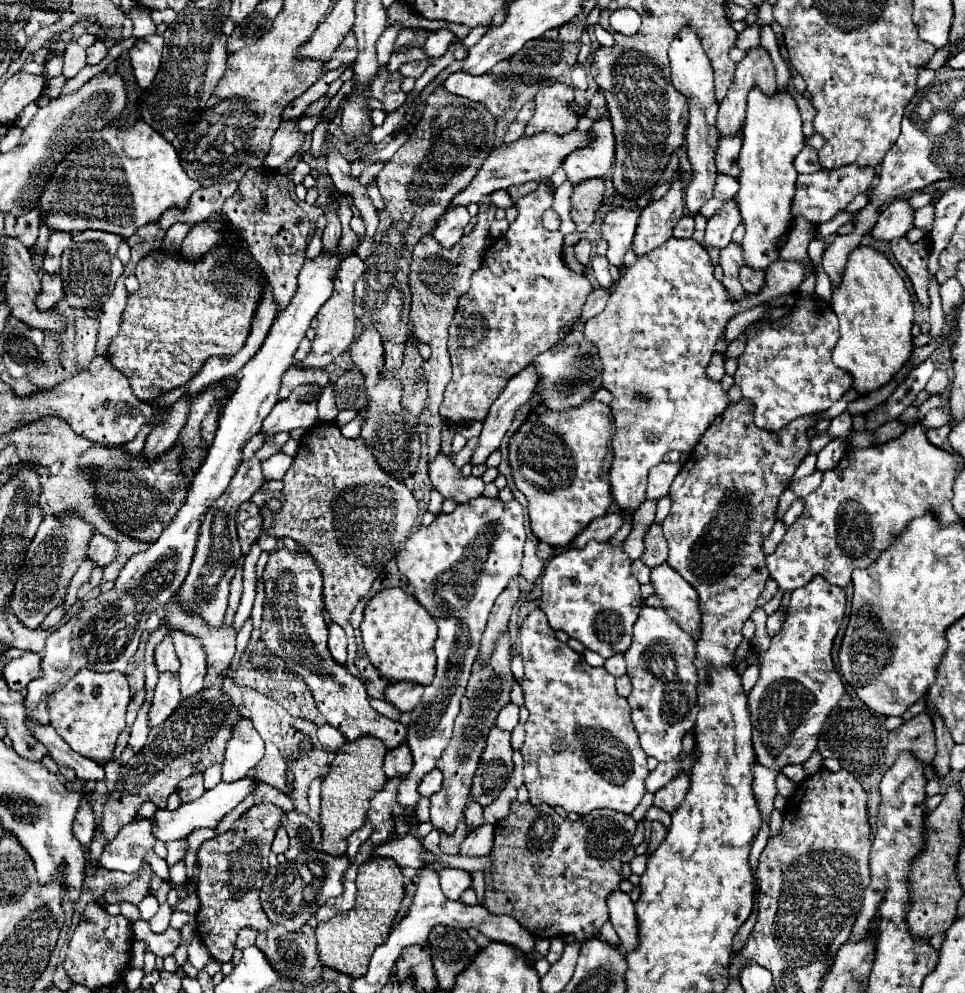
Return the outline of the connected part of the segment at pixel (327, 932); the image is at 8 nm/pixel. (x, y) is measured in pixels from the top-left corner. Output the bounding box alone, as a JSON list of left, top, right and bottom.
[315,857,403,977]

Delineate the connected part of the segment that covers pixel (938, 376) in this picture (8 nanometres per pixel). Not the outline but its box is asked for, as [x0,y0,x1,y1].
[925,369,949,395]

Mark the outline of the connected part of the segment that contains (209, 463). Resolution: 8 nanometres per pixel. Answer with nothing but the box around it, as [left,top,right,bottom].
[25,253,339,725]

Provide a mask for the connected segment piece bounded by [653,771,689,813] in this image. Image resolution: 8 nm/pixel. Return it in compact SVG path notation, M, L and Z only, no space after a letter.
M683 771L679 775L675 775L665 787L661 787L659 791L655 791L653 805L665 809L667 813L671 813L683 801L687 789L689 789L689 775L685 775L685 771Z

